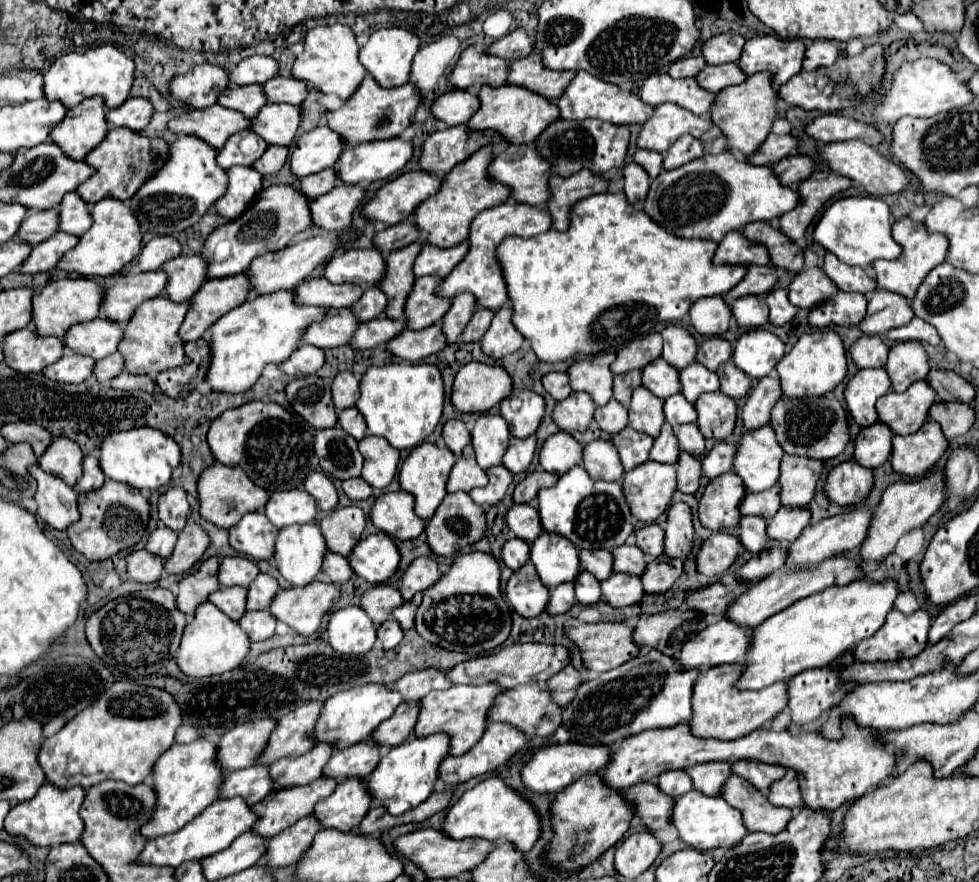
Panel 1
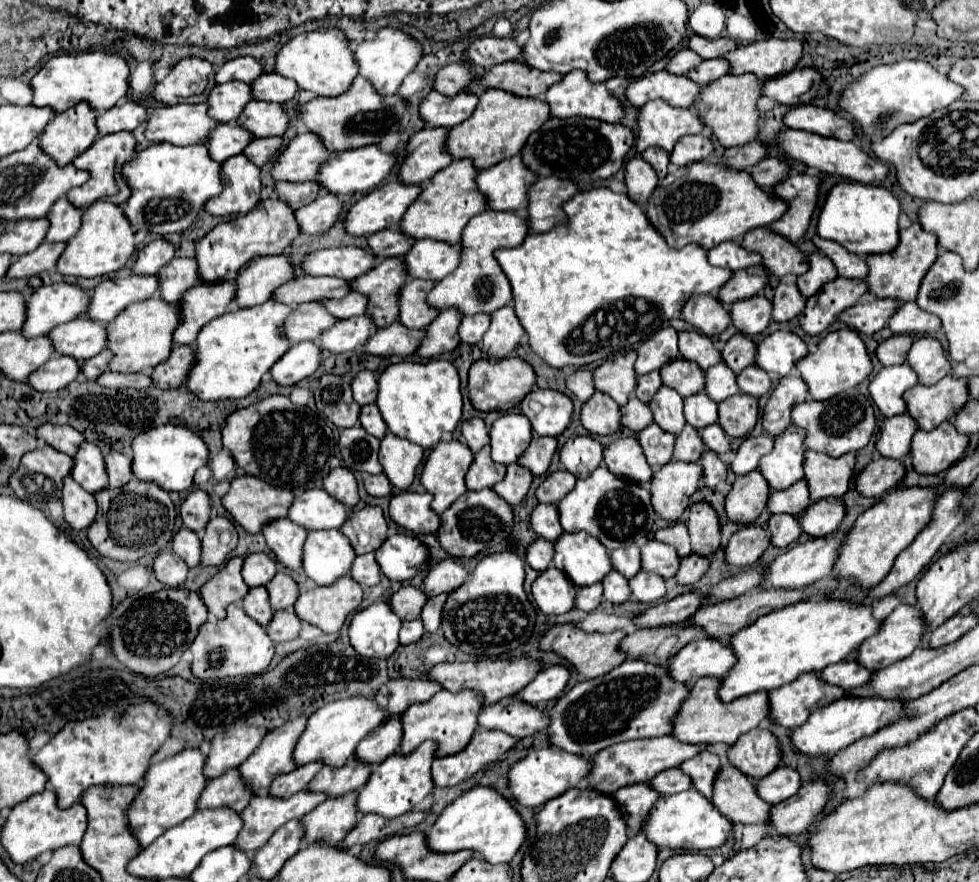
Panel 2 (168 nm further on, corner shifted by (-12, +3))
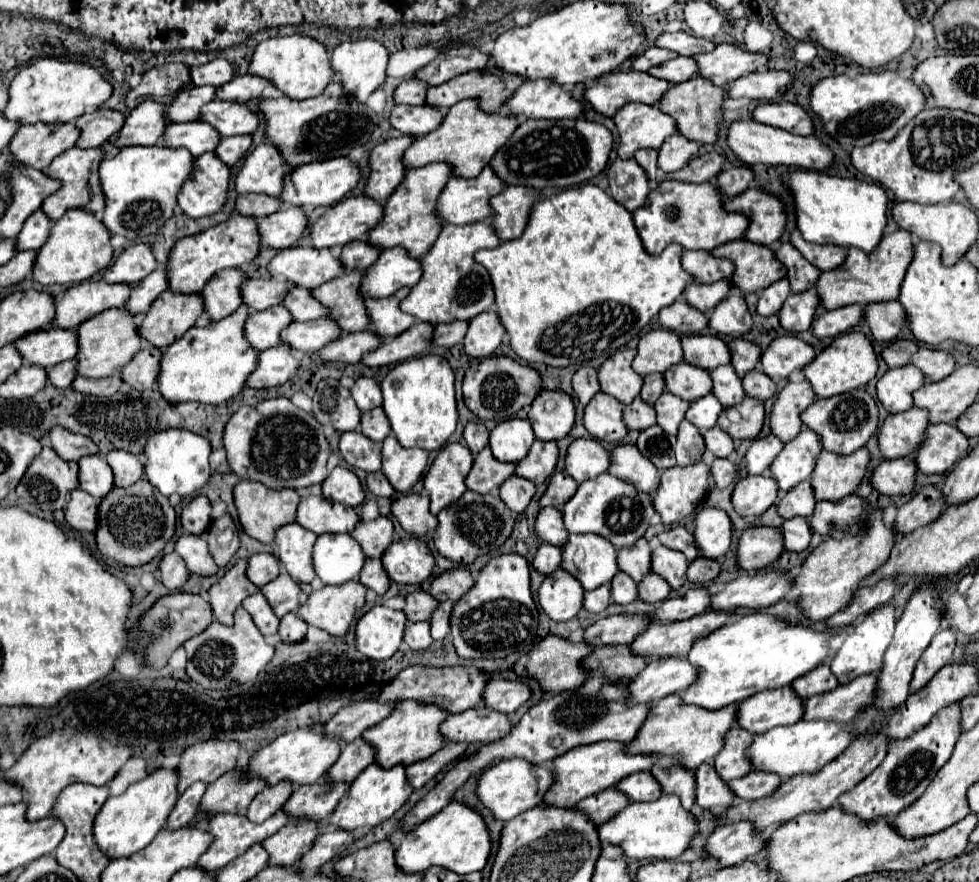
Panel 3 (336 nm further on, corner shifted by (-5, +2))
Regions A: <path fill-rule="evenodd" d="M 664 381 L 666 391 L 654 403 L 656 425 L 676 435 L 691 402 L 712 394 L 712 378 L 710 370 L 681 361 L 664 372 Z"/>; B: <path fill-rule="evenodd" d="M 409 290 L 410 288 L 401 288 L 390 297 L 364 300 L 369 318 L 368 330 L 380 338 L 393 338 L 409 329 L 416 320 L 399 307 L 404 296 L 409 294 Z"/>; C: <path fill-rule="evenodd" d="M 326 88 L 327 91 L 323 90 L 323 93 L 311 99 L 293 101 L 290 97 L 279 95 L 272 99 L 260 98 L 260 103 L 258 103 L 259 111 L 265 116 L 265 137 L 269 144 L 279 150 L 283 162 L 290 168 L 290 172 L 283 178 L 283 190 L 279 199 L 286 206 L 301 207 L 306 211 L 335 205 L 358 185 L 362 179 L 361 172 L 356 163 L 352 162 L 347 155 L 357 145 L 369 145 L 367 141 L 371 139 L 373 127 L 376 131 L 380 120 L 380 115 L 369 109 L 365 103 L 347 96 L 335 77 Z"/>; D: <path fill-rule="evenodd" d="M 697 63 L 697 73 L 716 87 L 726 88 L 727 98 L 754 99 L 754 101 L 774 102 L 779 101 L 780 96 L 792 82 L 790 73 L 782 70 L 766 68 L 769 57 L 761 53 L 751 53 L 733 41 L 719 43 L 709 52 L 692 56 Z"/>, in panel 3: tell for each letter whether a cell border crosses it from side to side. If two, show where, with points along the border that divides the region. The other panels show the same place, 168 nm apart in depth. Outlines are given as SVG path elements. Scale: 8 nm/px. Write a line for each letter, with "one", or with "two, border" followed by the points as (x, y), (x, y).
A: two, border (666, 390), (677, 394), (690, 403)
B: one
C: two, border (346, 156), (314, 160), (300, 164), (290, 170)
D: two, border (766, 68), (748, 72), (732, 80), (726, 87)

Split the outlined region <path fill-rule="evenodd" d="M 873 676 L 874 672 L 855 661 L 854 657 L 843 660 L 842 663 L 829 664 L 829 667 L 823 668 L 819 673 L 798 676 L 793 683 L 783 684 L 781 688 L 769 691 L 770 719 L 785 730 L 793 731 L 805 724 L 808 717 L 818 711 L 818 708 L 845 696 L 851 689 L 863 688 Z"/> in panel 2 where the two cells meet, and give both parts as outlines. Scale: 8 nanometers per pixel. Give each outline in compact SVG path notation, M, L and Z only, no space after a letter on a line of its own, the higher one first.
M852 657L843 660L842 663L829 664L829 667L819 672L819 676L827 683L843 688L848 693L851 689L863 688L863 685L867 685L874 676L874 672L862 666Z
M819 673L801 675L793 683L769 691L770 719L793 731L805 724L818 708L845 694L843 688L827 683Z

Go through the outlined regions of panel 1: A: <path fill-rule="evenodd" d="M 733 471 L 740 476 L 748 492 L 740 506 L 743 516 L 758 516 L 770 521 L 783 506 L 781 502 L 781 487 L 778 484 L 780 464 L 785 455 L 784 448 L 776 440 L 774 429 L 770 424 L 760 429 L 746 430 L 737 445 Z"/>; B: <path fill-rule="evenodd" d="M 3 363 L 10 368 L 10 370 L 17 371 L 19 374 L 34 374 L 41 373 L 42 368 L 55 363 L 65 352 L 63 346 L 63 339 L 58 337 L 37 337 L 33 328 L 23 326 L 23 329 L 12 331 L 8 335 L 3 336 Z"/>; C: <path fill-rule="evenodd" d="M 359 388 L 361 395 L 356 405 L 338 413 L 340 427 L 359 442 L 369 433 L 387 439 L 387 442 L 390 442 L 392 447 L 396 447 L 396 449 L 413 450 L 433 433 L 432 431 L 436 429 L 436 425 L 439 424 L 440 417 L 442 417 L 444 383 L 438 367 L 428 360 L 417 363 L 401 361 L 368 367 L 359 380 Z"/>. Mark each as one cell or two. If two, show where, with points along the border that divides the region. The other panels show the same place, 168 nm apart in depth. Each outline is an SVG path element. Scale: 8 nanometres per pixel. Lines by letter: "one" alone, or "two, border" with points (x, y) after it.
A: two, border (777, 484), (766, 490), (748, 491)
B: one
C: two, border (355, 406), (363, 416), (368, 432)

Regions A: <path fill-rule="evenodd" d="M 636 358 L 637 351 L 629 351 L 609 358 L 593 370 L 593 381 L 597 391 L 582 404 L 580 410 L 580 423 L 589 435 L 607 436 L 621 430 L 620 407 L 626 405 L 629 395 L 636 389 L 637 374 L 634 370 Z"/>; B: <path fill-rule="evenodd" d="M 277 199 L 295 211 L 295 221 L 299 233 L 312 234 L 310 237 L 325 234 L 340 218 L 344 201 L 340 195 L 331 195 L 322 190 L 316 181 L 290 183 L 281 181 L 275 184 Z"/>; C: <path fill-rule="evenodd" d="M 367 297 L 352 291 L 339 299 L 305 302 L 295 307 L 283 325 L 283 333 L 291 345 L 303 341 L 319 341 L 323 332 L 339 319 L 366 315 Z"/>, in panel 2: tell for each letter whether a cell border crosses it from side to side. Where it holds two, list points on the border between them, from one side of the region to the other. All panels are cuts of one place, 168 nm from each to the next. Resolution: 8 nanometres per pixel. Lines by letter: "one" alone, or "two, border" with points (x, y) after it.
A: two, border (597, 391), (603, 391), (619, 407)
B: two, border (322, 190), (309, 203), (302, 205), (295, 211)
C: two, border (321, 301), (331, 314), (339, 318)

